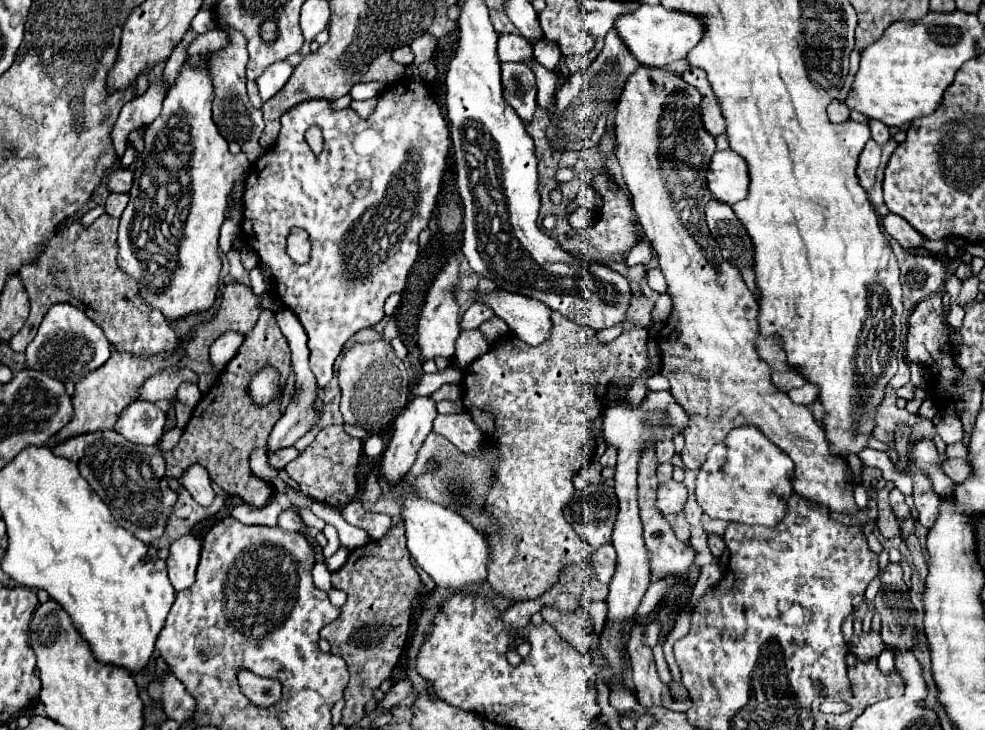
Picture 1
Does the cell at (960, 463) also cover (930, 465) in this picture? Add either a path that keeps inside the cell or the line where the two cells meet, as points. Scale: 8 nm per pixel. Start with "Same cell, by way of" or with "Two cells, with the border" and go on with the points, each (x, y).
Two cells, with the border (942, 461), (942, 470), (944, 471), (944, 474), (948, 478), (951, 478), (955, 483)

